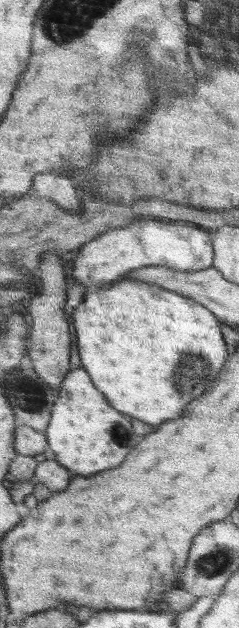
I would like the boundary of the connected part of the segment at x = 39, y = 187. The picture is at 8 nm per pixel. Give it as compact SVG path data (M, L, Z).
M44 173L37 176L34 181L34 192L44 194L62 206L70 210L71 214L79 214L82 210L82 200L77 194L77 188L72 180L57 173Z

